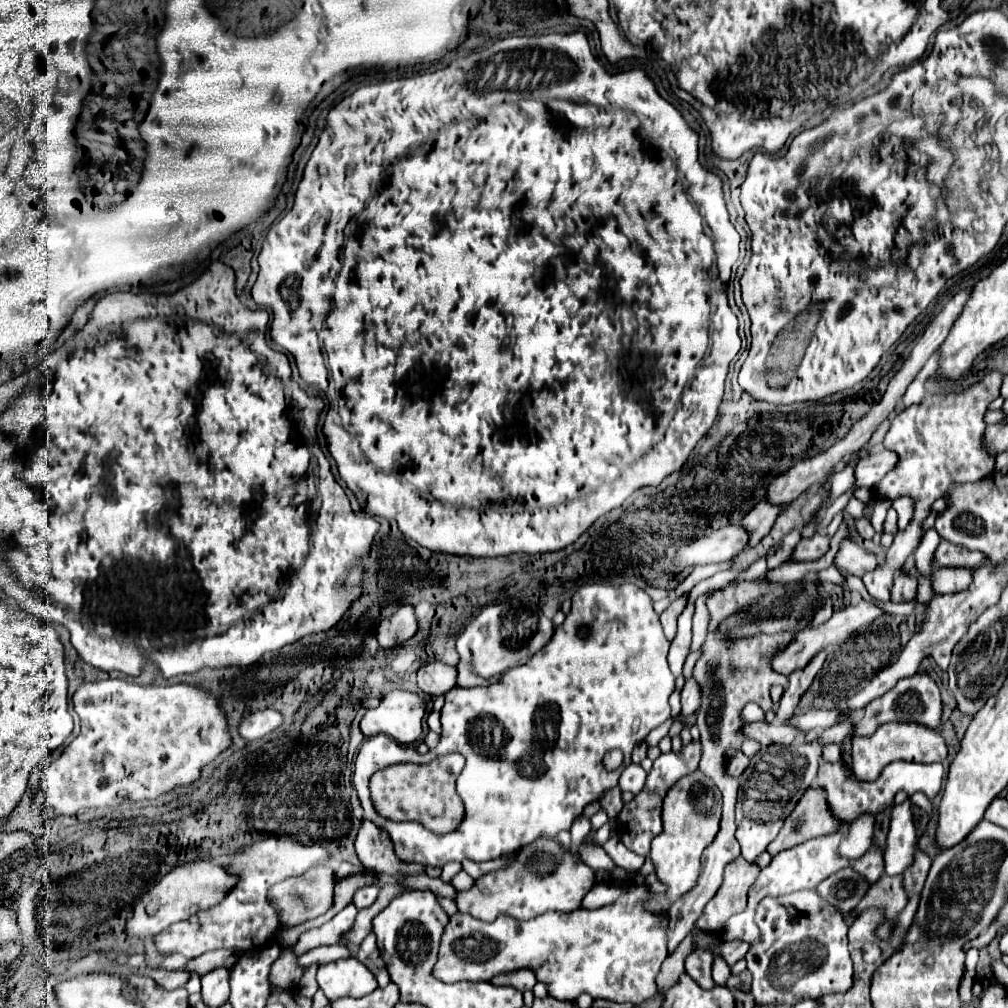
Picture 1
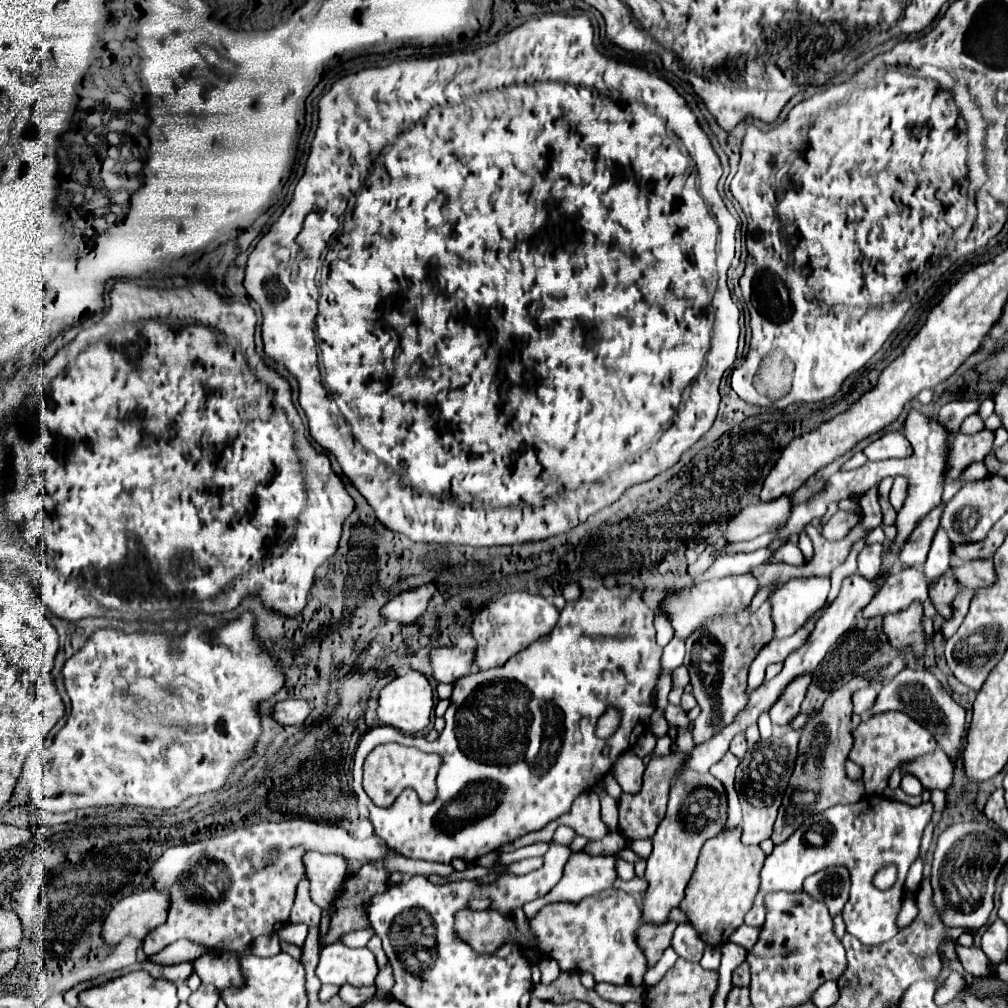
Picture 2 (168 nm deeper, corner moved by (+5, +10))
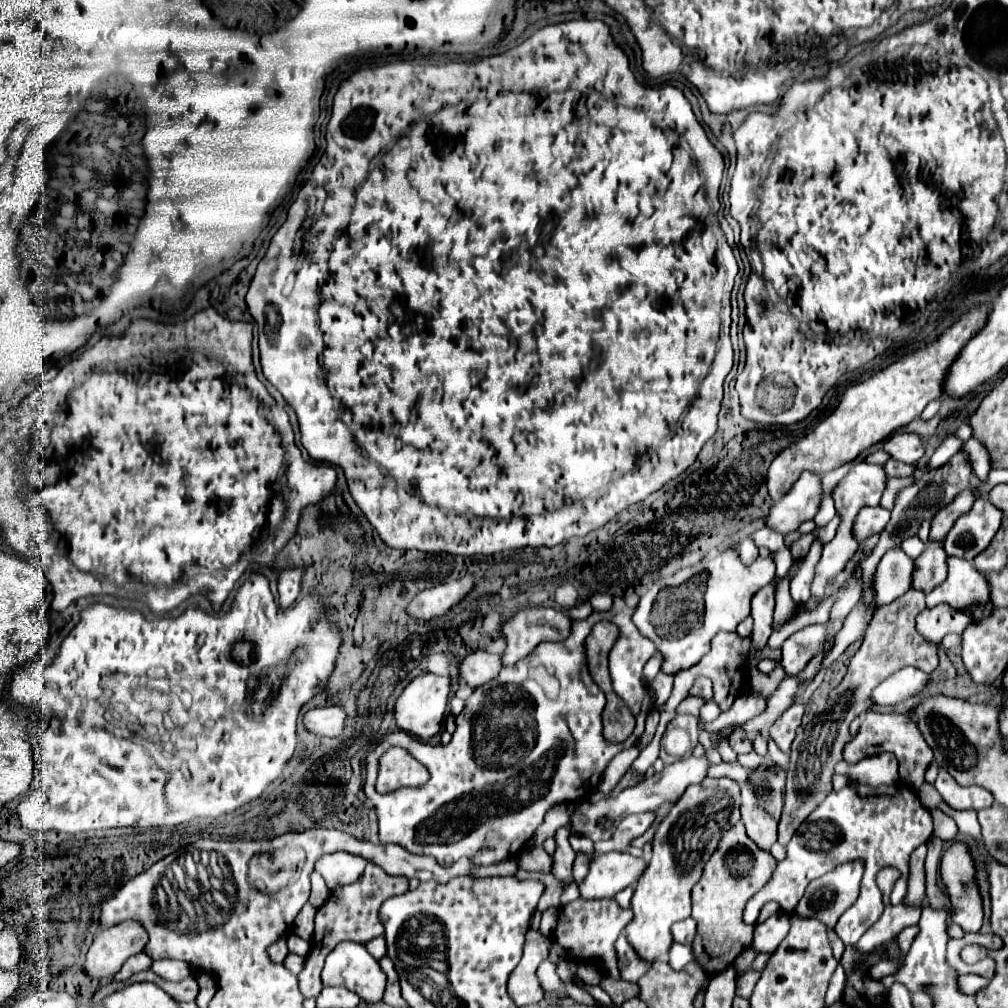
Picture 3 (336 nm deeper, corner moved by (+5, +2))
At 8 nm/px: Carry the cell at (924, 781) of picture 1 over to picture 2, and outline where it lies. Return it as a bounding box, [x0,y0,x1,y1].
[900,747,952,791]

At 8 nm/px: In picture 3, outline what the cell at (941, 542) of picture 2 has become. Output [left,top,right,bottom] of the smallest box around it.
[926,557,990,611]

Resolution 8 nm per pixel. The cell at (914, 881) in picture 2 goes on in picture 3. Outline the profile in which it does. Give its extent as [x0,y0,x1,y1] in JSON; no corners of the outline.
[898,927,918,961]

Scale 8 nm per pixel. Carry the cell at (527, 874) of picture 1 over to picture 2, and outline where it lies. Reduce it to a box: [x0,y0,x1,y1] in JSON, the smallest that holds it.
[524,851,616,917]

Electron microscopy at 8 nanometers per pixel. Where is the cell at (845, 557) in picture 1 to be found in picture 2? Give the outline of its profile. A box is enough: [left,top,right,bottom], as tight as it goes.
[858,545,884,579]

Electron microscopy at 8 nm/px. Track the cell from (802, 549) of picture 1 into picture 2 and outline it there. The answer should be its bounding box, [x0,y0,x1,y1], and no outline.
[822,511,858,541]

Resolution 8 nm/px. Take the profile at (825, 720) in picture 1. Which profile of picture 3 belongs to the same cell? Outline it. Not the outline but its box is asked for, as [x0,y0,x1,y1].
[874,667,932,705]

